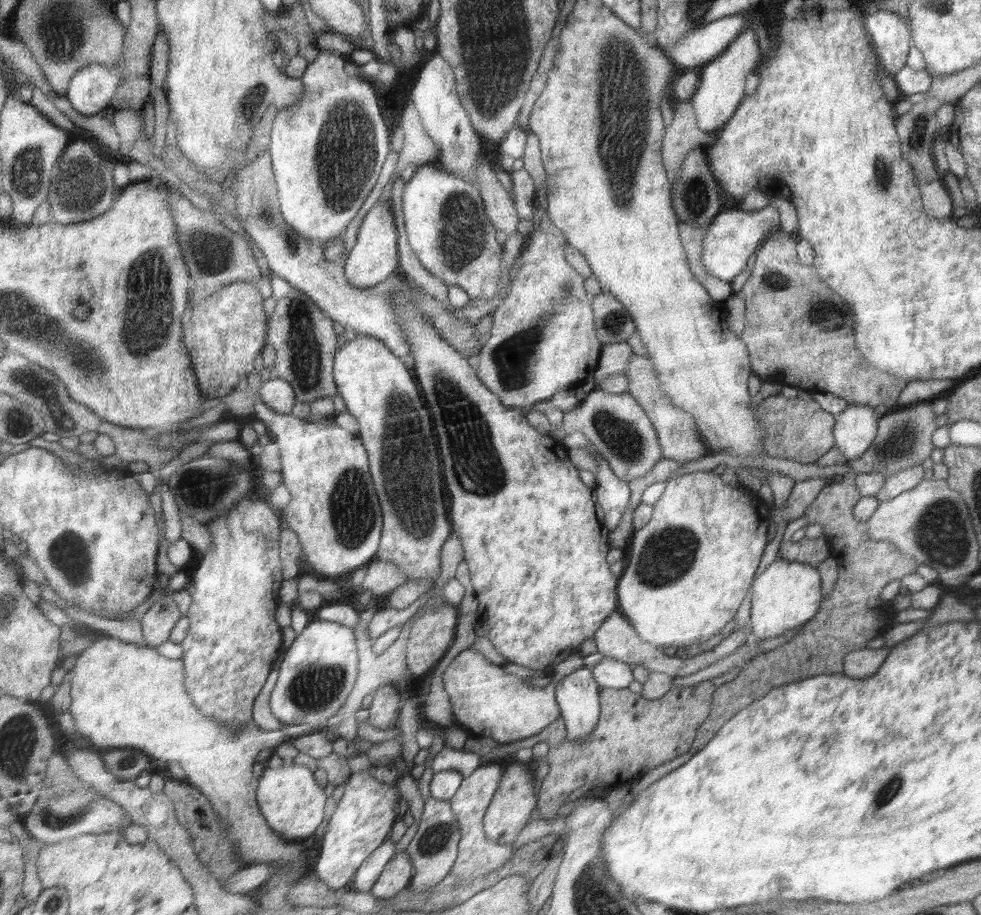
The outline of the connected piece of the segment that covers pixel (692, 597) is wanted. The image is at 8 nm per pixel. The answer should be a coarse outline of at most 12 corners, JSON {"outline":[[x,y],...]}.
{"outline":[[713,471],[676,476],[619,578],[642,642],[734,619],[771,508]]}

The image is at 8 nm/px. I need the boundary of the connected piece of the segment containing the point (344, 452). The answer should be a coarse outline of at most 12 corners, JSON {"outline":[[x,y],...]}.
{"outline":[[281,414],[281,513],[334,577],[377,560],[385,512],[361,435]]}

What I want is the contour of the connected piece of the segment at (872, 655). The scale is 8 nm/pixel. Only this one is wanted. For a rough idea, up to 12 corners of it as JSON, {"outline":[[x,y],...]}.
{"outline":[[890,648],[848,652],[843,673],[868,678],[887,660]]}

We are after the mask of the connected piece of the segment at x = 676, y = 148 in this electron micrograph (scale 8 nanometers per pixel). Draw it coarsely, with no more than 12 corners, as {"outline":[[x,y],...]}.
{"outline":[[692,97],[676,104],[661,148],[671,183],[697,146],[713,144],[720,130],[698,128]]}

